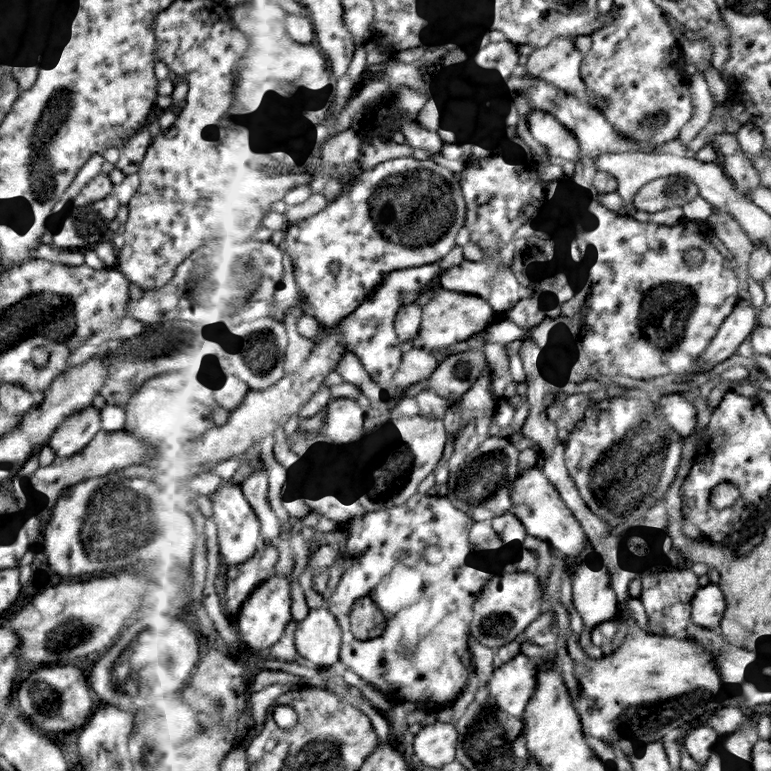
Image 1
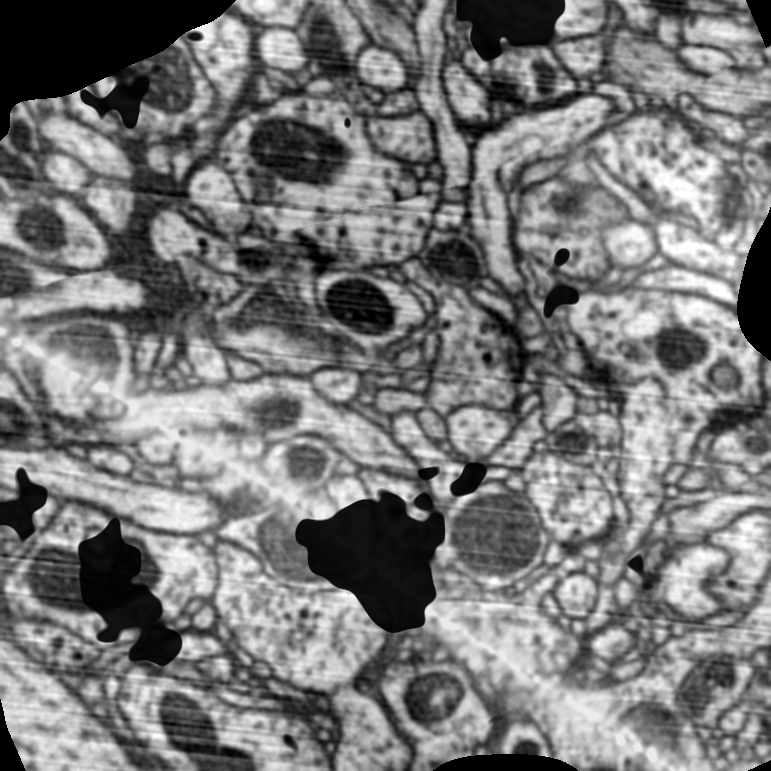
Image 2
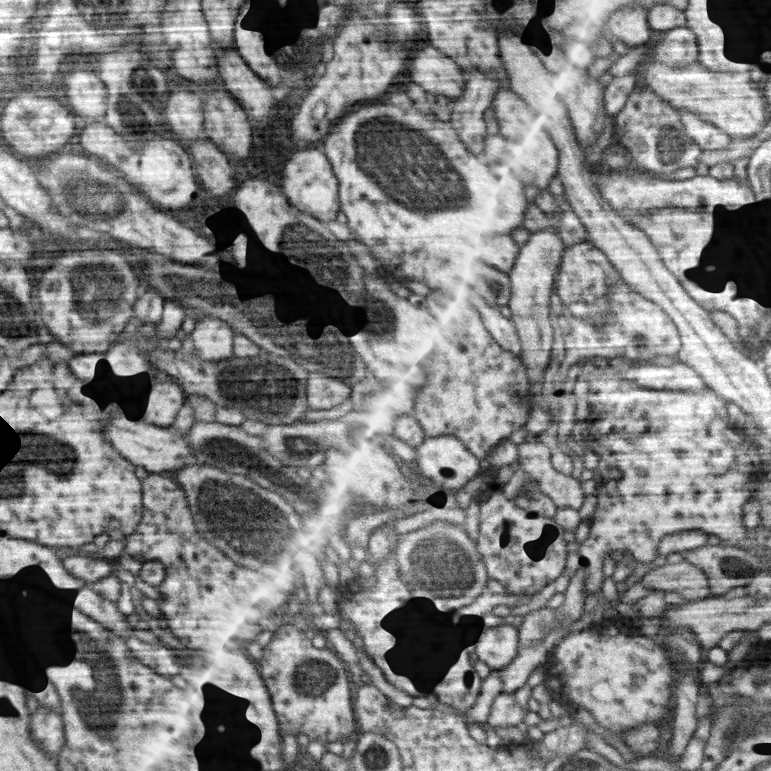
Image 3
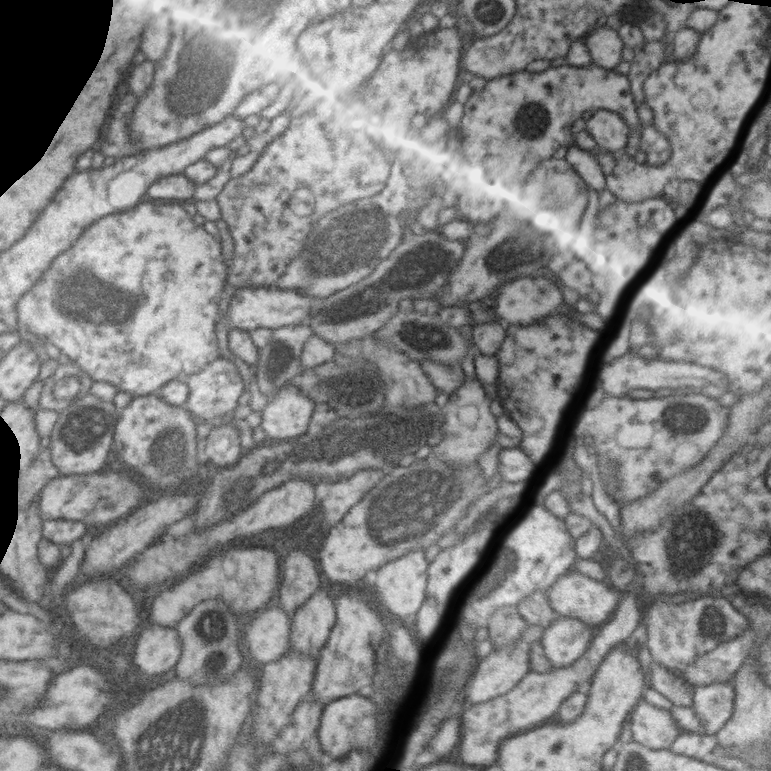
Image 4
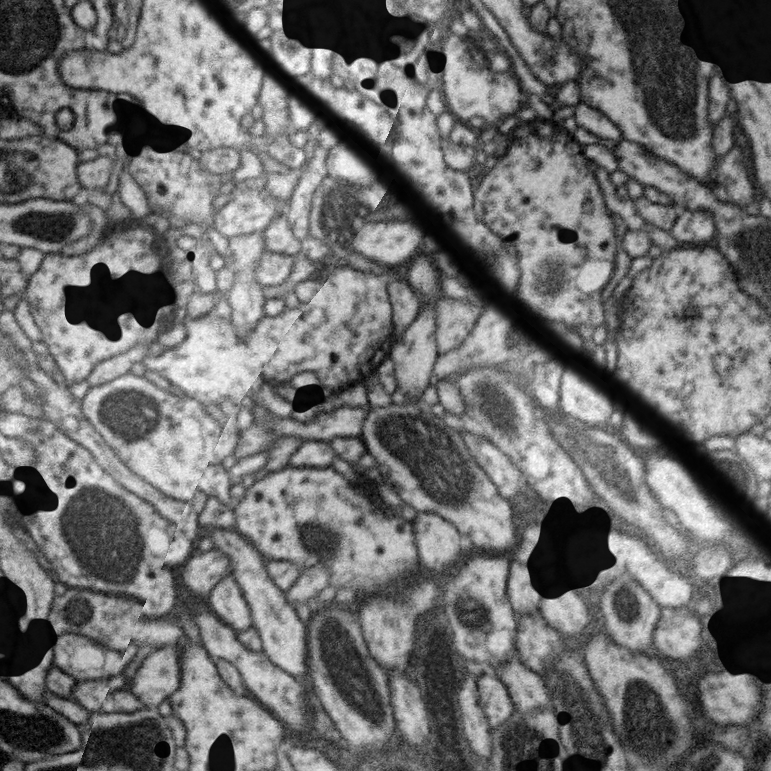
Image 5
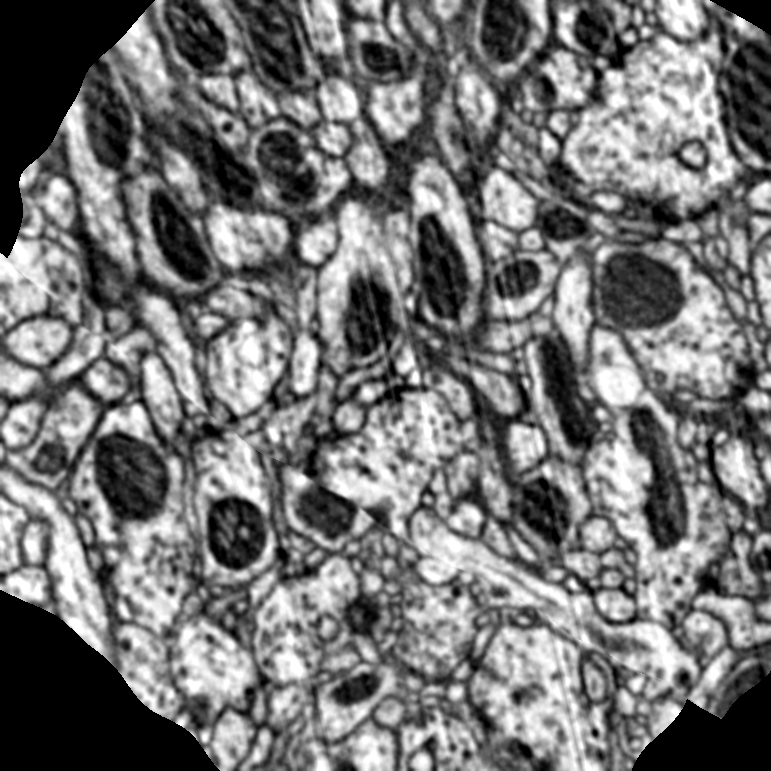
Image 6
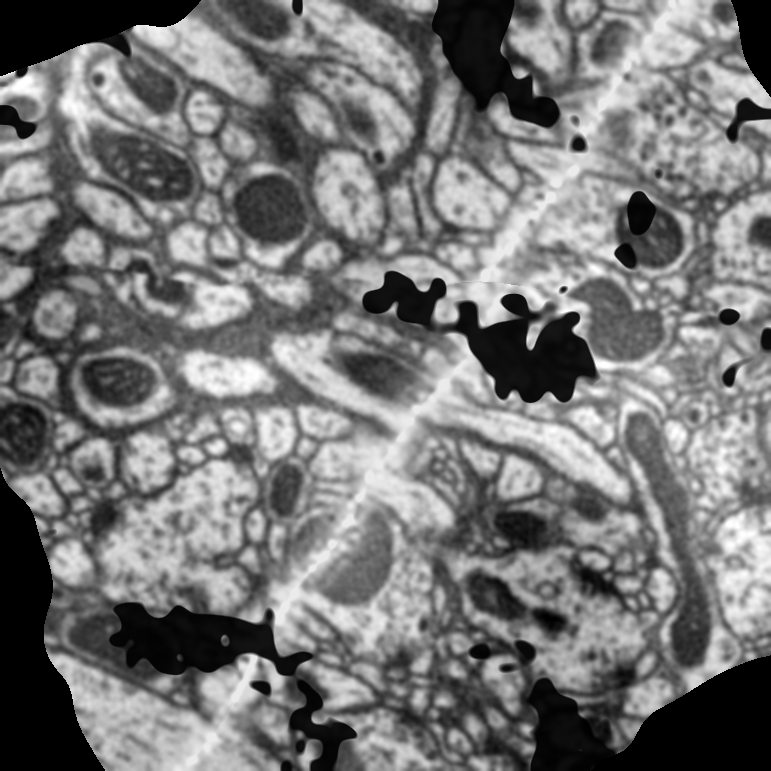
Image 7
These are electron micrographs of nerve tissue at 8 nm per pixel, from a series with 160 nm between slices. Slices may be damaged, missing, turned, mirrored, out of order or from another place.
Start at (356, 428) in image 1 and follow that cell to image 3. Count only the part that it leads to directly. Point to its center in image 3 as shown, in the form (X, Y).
(325, 392)

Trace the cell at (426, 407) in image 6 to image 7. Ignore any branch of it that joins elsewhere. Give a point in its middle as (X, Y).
(587, 311)

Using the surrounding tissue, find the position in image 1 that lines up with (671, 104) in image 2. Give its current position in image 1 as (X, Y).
(750, 532)

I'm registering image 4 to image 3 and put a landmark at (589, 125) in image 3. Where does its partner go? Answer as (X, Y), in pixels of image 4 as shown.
(623, 633)

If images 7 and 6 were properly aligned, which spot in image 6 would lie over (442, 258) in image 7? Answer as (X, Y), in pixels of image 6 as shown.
(315, 364)

